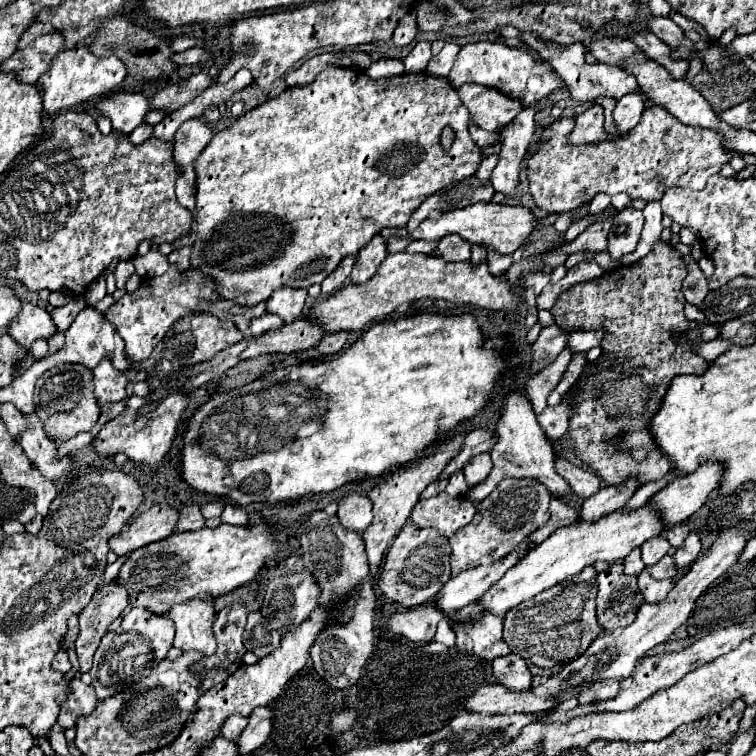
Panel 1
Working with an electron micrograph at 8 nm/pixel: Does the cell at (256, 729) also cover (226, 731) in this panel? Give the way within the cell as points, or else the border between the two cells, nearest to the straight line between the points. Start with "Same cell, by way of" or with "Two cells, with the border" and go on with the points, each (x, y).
Two cells, with the border (236, 742), (248, 724), (248, 717)

